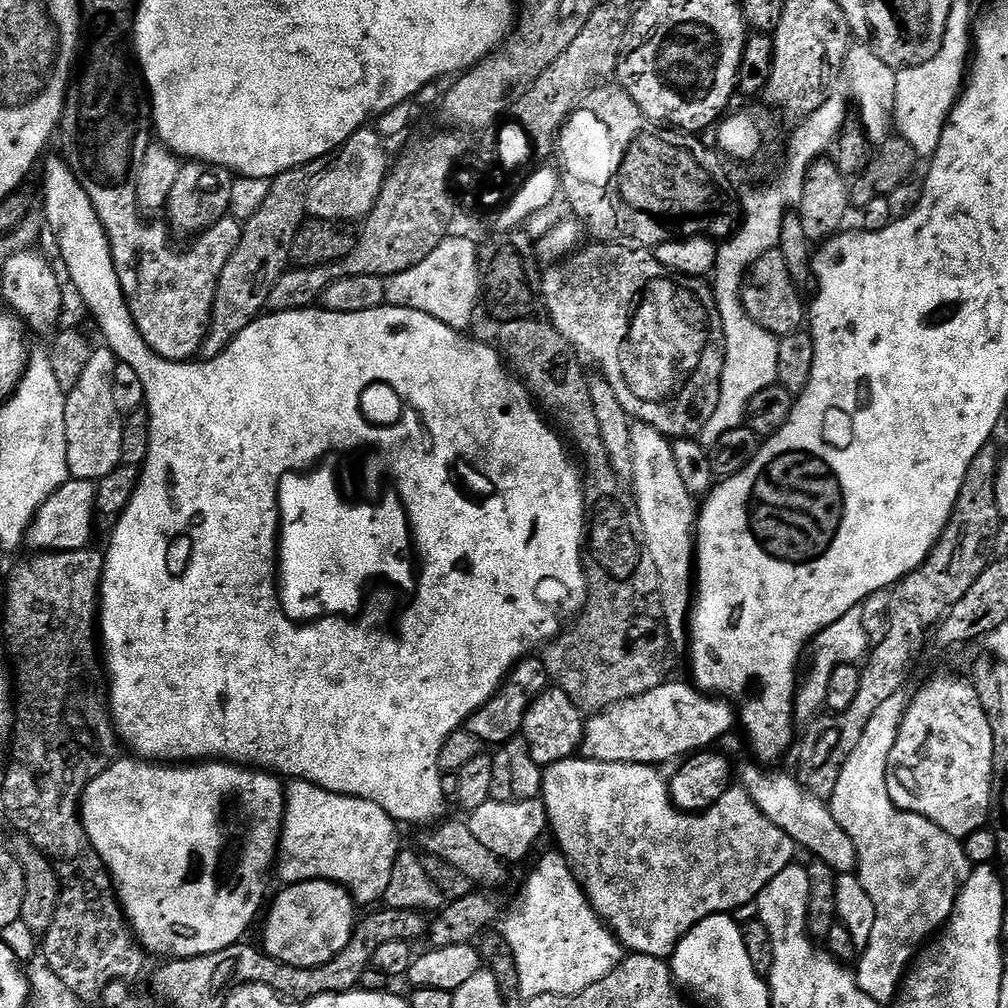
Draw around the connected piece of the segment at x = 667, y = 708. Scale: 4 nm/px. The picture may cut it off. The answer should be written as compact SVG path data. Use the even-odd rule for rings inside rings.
M659 684L654 690L642 694L638 698L623 700L613 708L597 712L585 723L582 756L586 760L598 762L622 762L623 764L651 764L664 766L667 760L679 761L693 754L711 749L719 745L724 737L737 727L738 716L727 699L717 698L699 688L688 684Z

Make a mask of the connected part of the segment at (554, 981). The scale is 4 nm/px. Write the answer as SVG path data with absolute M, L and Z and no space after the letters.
M551 850L536 864L536 869L528 876L524 884L524 893L520 896L520 908L505 915L504 940L512 951L512 960L516 963L516 980L520 983L520 992L525 1001L538 998L542 994L573 996L609 976L626 959L626 949L616 938L615 932L605 924L604 919L594 911L583 886L576 880L568 859L563 852Z

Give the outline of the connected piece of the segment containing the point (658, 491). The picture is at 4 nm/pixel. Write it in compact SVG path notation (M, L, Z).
M636 422L632 426L630 446L634 450L634 470L630 484L633 484L631 487L634 489L650 555L654 557L654 566L658 566L660 595L667 604L666 616L669 621L680 620L683 616L685 619L686 609L694 600L698 504L686 482L682 482L682 477L678 475L669 437L662 435L652 424Z

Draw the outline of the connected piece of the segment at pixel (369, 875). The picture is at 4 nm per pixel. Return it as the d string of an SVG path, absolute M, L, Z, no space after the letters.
M305 780L291 781L285 791L284 828L278 849L276 875L286 886L310 880L330 881L347 888L357 905L377 905L390 886L390 874L402 851L398 830L397 821L390 818L376 802L334 794Z

